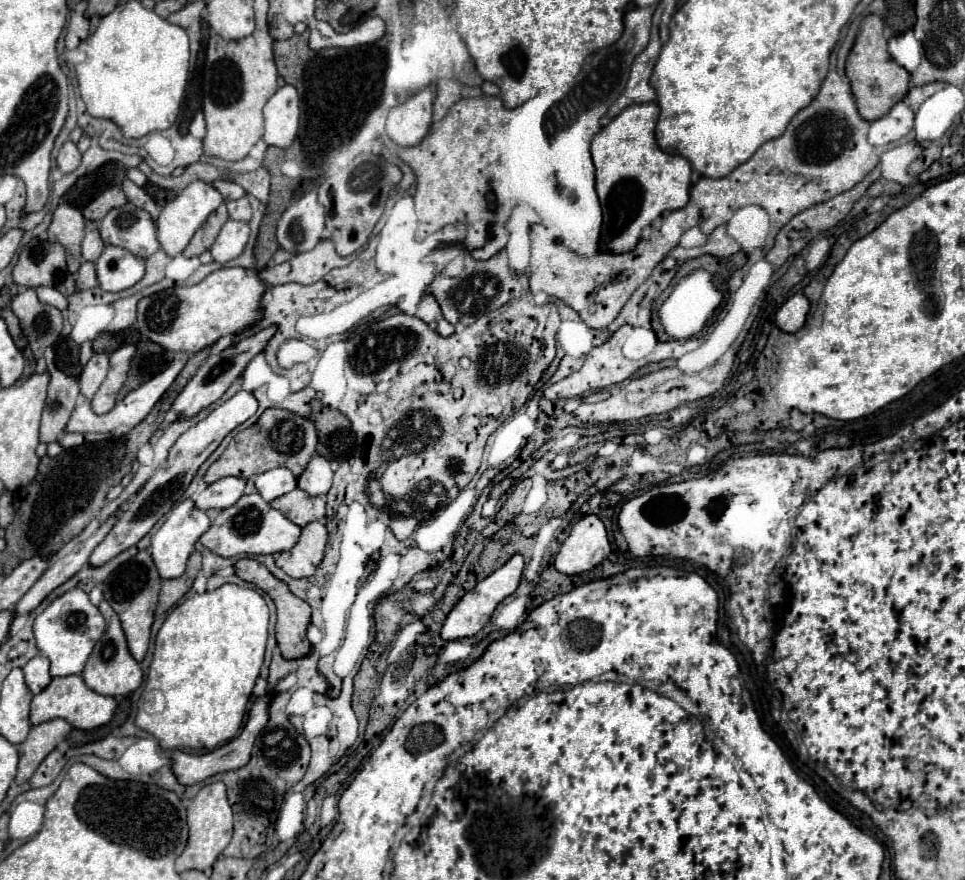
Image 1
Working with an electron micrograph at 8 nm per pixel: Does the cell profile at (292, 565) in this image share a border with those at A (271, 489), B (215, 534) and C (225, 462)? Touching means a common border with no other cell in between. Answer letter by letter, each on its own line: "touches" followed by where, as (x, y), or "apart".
A: apart
B: touches (293, 546)
C: apart

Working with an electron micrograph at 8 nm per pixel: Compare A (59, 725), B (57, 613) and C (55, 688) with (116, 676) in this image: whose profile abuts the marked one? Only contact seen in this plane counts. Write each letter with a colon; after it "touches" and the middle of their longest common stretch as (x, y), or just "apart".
A: apart
B: touches (98, 639)
C: touches (95, 690)

